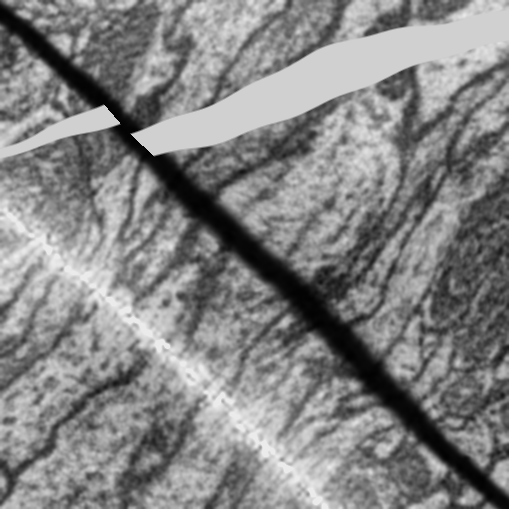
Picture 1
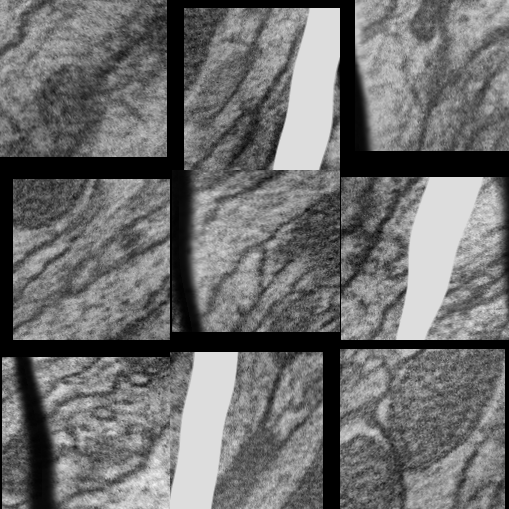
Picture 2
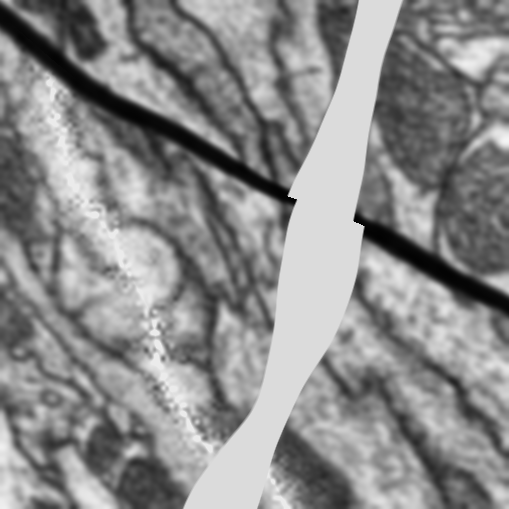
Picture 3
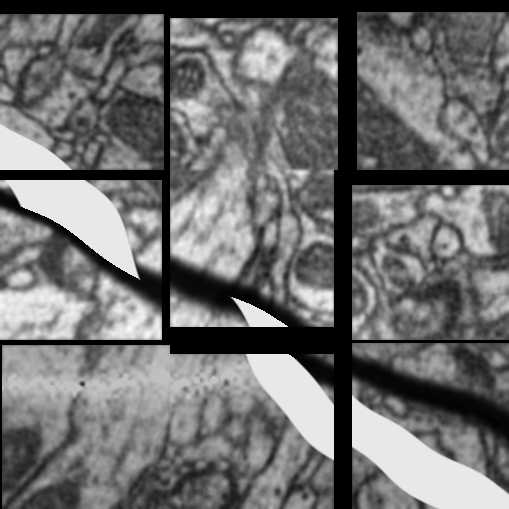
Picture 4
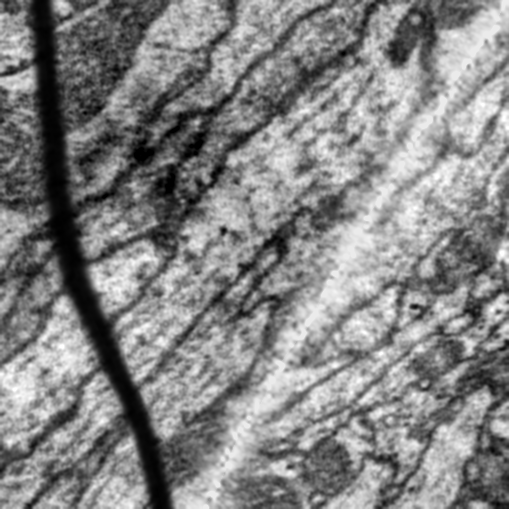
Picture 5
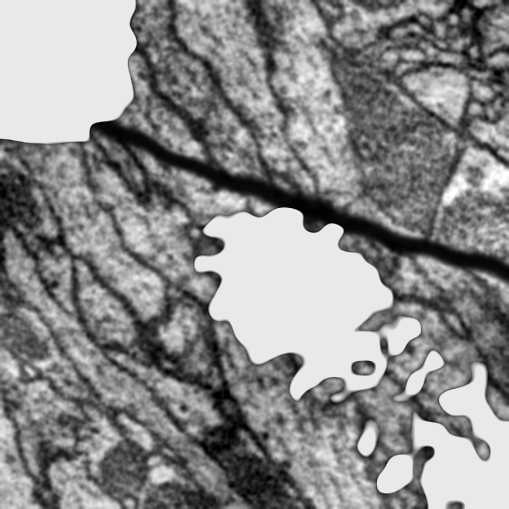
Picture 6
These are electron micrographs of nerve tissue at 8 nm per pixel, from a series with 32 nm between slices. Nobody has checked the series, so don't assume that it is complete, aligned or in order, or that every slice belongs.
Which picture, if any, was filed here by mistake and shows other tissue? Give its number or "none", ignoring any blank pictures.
4

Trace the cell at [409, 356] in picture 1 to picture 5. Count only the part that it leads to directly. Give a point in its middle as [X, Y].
[365, 327]

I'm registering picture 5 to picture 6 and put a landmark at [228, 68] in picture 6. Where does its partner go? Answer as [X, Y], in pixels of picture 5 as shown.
[283, 15]

